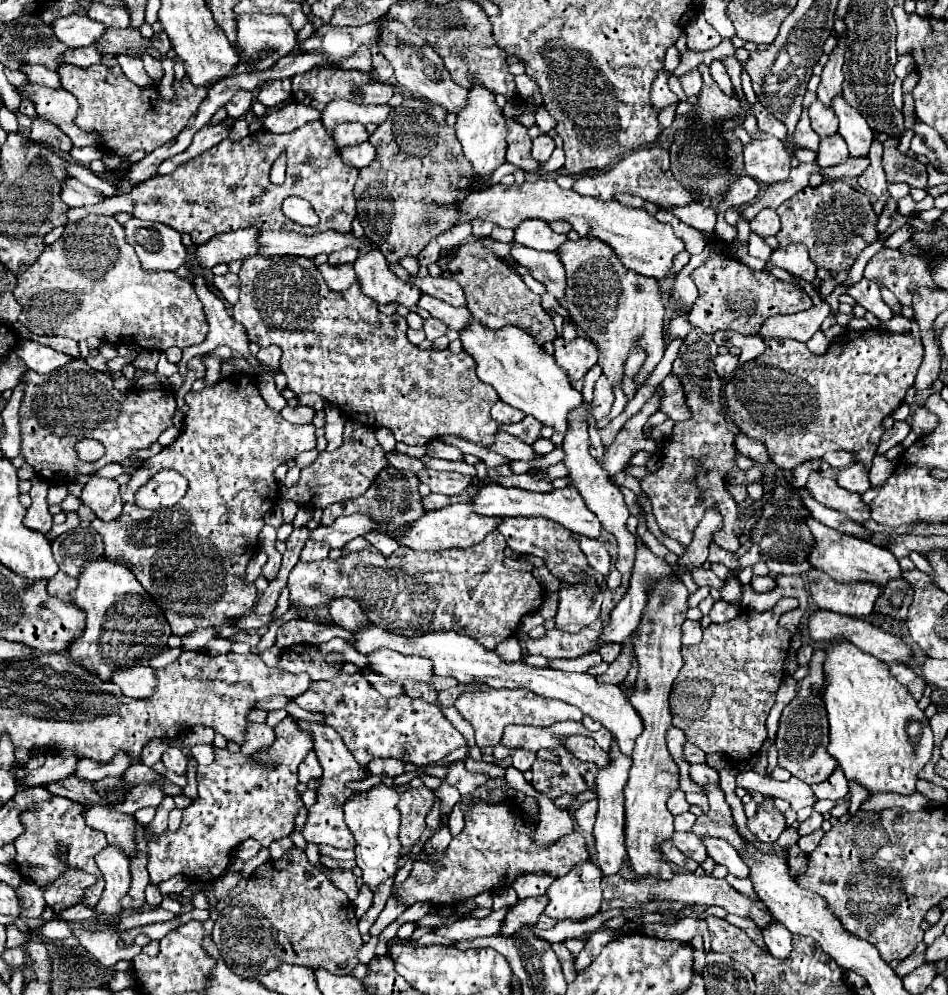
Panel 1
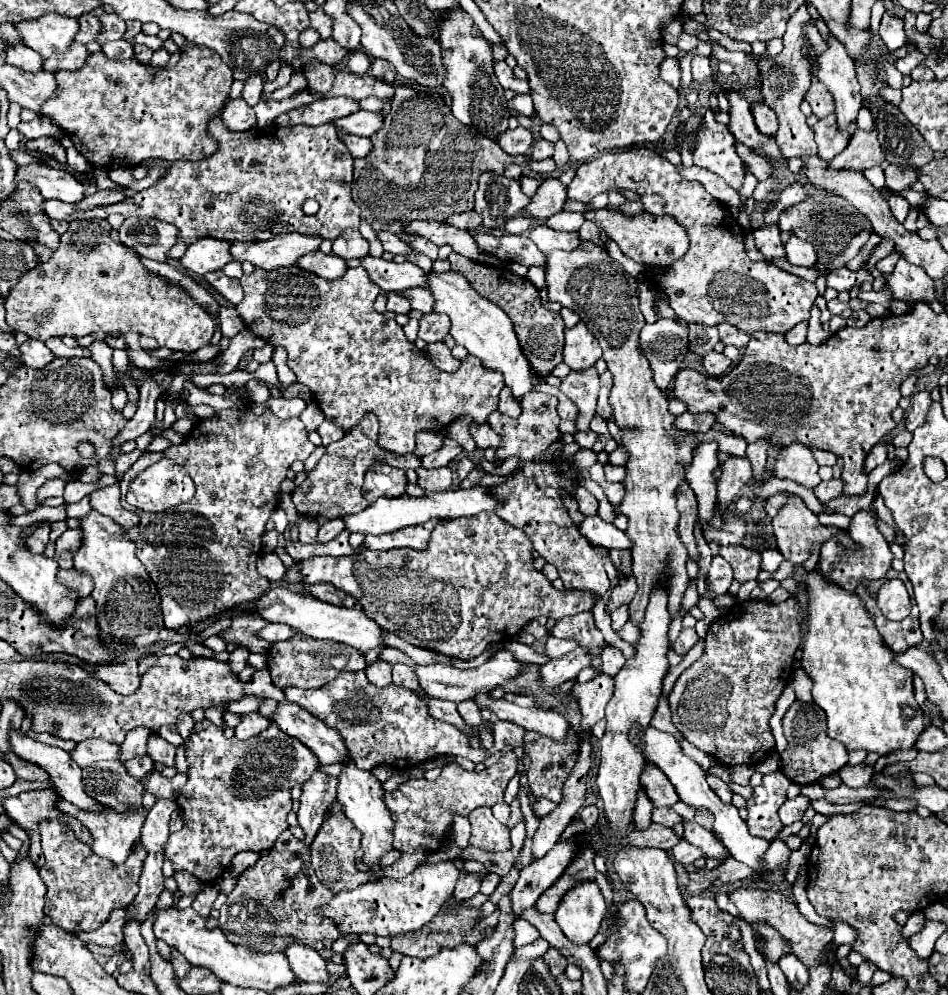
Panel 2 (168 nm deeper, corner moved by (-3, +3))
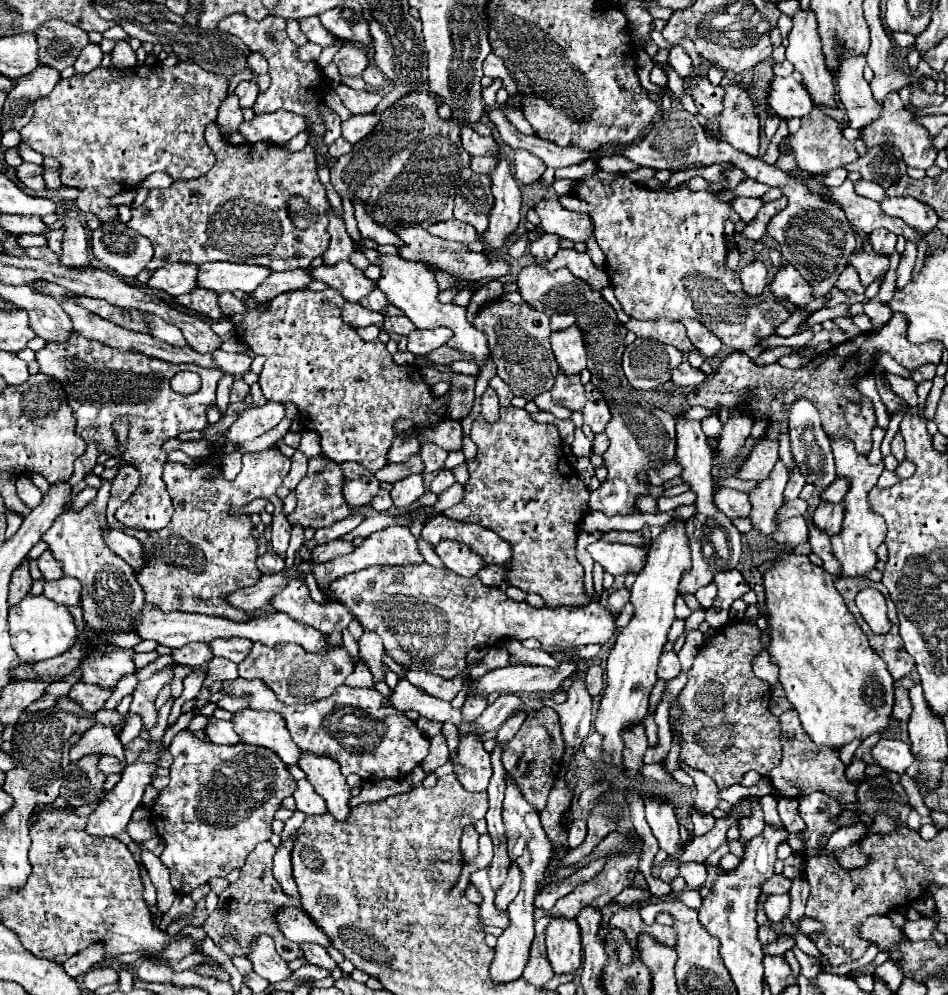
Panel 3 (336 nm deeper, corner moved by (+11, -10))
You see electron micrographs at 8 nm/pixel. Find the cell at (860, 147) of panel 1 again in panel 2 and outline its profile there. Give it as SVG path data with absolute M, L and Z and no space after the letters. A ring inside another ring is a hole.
M834 37L828 41L828 51L816 55L816 61L820 65L818 79L828 87L836 101L838 127L848 129L856 123L858 111L862 109L860 83L856 81L854 63L846 57L846 49L842 49L842 43Z

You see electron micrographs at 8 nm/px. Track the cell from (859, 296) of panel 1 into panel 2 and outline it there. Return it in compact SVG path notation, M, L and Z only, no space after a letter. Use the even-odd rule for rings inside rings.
M840 267L840 269L834 269L826 275L828 287L832 287L836 291L852 291L856 285L865 281L873 281L872 275L866 269L850 271L848 267Z

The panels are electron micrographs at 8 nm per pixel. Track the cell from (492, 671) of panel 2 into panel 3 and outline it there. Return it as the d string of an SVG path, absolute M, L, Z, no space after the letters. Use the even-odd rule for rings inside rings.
M560 662L556 668L548 666L522 666L512 664L488 672L478 682L470 684L470 692L482 694L532 694L532 692L558 692L562 682L576 672L574 662Z

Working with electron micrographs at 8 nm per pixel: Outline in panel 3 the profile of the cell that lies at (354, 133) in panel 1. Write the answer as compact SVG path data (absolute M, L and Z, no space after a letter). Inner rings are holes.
M368 112L362 116L350 116L346 122L342 122L342 136L350 144L356 144L358 140L362 140L364 136L368 136L374 130L378 120L380 120L380 114L376 114L376 112Z

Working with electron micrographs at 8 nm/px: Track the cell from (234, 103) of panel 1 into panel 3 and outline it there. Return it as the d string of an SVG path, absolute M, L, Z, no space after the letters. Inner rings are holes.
M252 80L252 82L240 82L238 88L236 88L236 94L240 98L240 108L248 108L248 106L254 106L256 102L256 96L258 96L258 84Z

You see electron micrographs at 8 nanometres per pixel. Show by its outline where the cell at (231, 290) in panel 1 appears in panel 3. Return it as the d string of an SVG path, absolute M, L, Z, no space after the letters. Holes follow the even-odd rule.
M194 288L192 292L176 298L176 304L186 306L210 320L220 320L222 312L218 306L218 294L212 294L212 290L198 290Z

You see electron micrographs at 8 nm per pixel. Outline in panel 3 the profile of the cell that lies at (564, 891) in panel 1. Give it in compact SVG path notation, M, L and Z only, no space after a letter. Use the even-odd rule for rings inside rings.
M554 918L546 928L546 956L554 974L574 974L582 962L580 928L576 920Z

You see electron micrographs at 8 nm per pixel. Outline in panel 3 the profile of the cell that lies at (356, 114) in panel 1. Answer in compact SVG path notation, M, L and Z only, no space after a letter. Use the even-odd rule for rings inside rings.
M288 110L256 114L250 122L244 120L240 124L240 134L246 138L248 144L254 142L284 144L304 130L306 130L306 120Z

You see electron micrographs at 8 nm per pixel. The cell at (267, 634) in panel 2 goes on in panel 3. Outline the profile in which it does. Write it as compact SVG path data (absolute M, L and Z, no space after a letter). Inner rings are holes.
M216 638L216 640L208 642L208 646L214 656L222 656L222 658L228 658L238 664L248 656L252 642L248 642L246 638Z

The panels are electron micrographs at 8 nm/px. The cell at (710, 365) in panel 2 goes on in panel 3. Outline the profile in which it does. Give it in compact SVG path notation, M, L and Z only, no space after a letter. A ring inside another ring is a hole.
M682 362L672 370L672 382L678 386L690 386L696 388L706 380L706 374L700 368L692 368L688 362Z

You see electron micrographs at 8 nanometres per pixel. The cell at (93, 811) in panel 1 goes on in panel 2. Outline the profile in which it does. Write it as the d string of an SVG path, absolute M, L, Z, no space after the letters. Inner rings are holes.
M10 731L10 743L12 751L20 759L36 763L50 773L60 797L64 797L72 805L78 805L78 809L102 809L98 801L86 795L82 785L82 769L70 759L64 749L38 743L22 735L20 731Z

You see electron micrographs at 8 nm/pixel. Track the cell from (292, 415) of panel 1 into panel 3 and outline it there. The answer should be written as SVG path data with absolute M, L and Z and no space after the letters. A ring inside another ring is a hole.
M266 402L260 408L248 408L230 426L228 438L236 444L254 440L254 438L262 436L264 432L272 430L282 418L284 418L284 406L278 402Z

